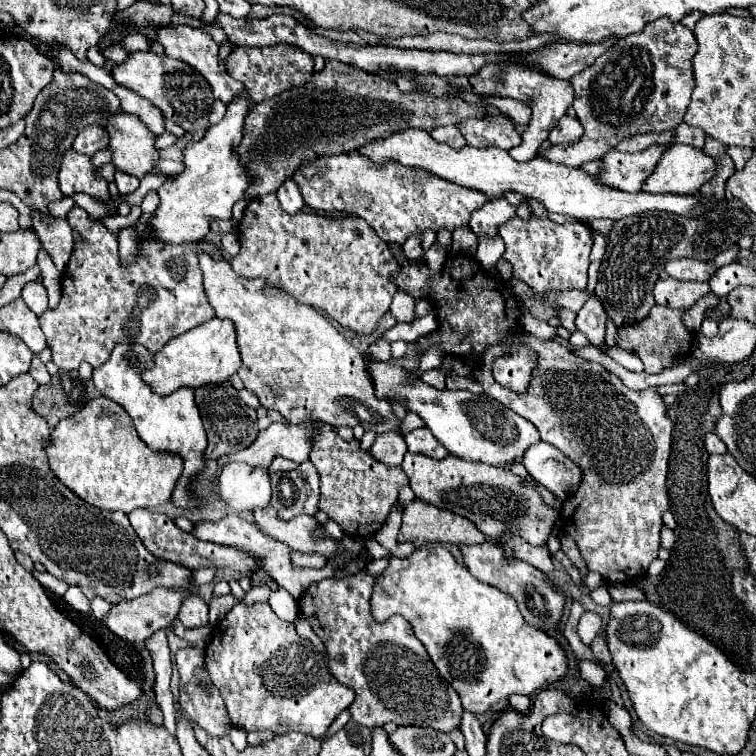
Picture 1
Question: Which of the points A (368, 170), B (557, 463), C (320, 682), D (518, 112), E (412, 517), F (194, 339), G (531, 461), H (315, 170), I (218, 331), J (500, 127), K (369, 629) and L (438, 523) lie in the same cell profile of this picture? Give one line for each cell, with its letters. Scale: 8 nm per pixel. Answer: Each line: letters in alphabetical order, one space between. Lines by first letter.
A H
B G
C
D
E L
F I
J
K

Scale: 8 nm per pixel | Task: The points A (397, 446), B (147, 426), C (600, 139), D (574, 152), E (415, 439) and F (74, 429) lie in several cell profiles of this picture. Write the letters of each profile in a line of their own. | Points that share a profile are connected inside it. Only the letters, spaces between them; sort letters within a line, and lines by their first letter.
A
B
C D
E
F

